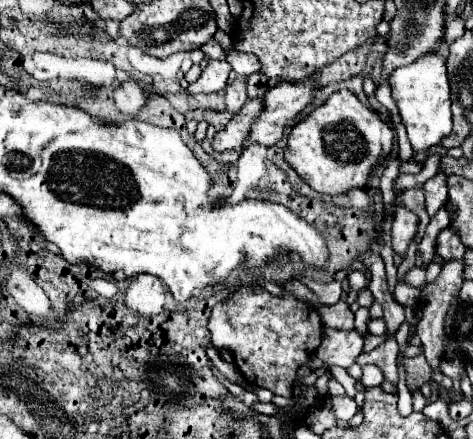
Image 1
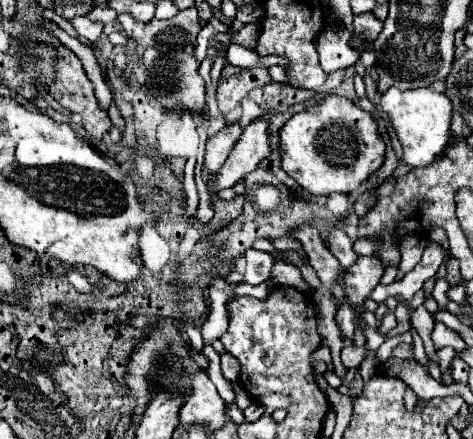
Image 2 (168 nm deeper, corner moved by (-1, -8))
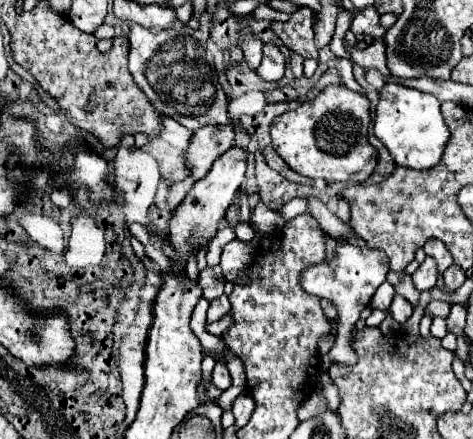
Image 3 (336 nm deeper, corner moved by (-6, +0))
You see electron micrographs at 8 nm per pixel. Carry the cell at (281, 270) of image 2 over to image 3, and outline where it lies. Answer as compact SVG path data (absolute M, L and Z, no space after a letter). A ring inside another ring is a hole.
M350 242L338 244L336 256L330 262L322 260L320 264L312 264L310 268L302 270L302 276L298 280L302 290L318 298L328 298L338 310L336 344L326 356L322 356L322 366L320 366L322 372L326 372L332 362L342 362L342 364L356 362L356 354L352 352L352 346L350 346L352 328L356 320L360 318L360 312L370 304L376 288L386 280L386 274L388 274L388 256L384 254L384 250L374 250L368 246L354 246Z

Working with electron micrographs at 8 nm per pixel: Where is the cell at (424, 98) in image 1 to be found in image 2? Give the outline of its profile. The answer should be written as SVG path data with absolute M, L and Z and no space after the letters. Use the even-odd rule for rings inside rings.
M389 88L381 96L381 108L389 114L391 124L401 140L403 146L403 160L411 168L423 168L435 160L437 154L441 154L451 138L451 102L443 92L437 92L433 88L417 88L417 90L405 90Z

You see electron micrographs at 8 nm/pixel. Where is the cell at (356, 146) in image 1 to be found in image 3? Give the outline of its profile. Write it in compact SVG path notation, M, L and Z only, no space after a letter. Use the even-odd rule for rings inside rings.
M326 86L314 100L308 100L298 108L284 112L282 116L276 116L270 124L270 138L280 158L298 174L308 178L322 178L326 182L360 184L374 172L378 162L376 148L368 144L368 124L370 124L370 102L364 94L352 92L346 86Z

